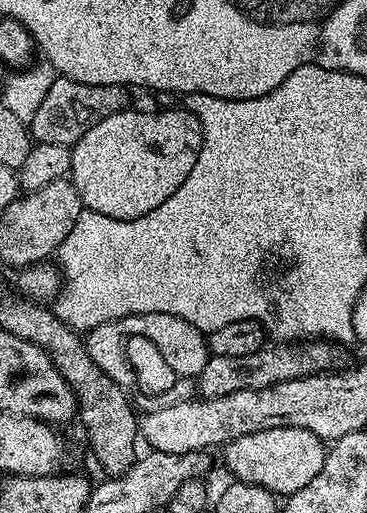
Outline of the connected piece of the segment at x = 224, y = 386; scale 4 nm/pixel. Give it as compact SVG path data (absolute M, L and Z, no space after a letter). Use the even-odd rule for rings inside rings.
M325 338L301 342L278 342L269 348L263 346L241 358L211 356L204 370L196 377L196 384L205 398L218 398L224 394L236 394L236 390L264 390L277 380L299 380L302 376L317 376L319 372L333 372L343 367L343 350L337 343Z

